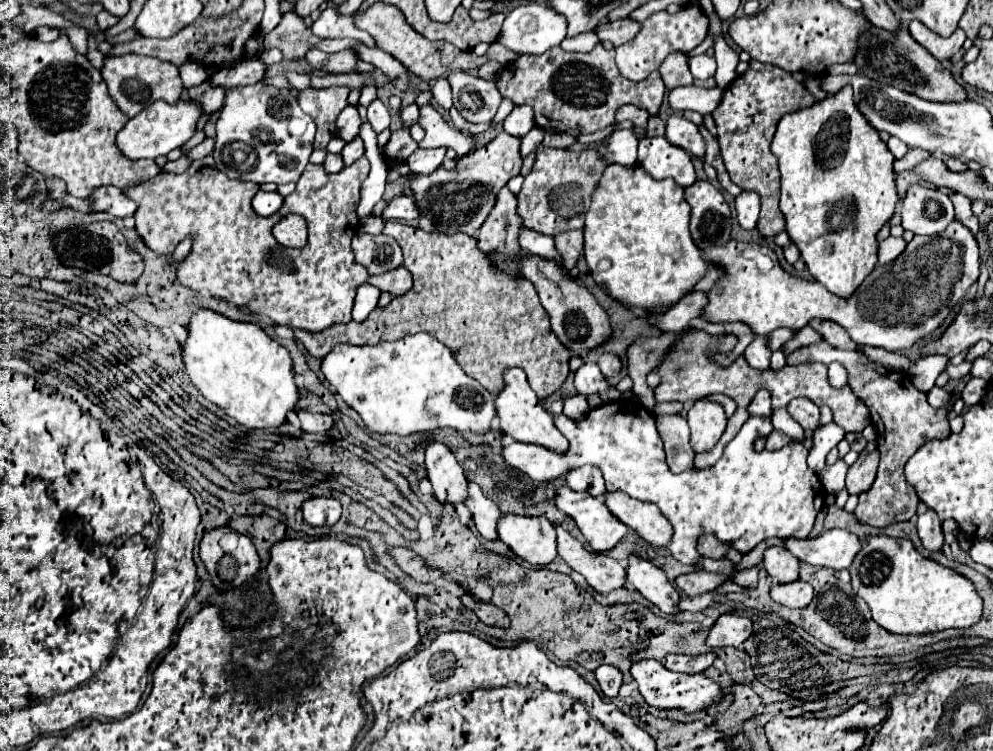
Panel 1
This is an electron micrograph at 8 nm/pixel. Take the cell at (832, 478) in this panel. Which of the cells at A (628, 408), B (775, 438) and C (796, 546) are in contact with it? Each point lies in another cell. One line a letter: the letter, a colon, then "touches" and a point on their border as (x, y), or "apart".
A: touches (821, 484)
B: apart
C: apart

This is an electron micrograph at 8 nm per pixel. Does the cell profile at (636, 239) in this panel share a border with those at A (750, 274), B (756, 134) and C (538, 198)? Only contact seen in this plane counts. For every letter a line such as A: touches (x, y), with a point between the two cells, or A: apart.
A: touches (704, 258)
B: apart
C: touches (591, 195)

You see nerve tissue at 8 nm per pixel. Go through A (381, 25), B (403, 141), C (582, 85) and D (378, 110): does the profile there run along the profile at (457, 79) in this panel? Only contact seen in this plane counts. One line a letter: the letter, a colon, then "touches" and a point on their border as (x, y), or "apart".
A: touches (456, 70)
B: apart
C: touches (497, 89)
D: apart

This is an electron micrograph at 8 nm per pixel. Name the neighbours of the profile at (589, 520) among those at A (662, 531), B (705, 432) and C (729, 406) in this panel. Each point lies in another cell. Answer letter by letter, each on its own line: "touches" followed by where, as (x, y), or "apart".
A: touches (614, 514)
B: apart
C: apart

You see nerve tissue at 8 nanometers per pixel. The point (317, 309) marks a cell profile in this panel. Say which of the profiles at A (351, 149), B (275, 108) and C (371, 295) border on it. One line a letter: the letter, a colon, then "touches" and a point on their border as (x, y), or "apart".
A: touches (353, 162)
B: touches (230, 176)
C: touches (354, 300)

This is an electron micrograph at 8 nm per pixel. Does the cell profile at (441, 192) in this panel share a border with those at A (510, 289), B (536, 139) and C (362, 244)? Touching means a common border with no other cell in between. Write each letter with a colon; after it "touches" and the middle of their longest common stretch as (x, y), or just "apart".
A: touches (453, 233)
B: touches (519, 150)
C: apart

